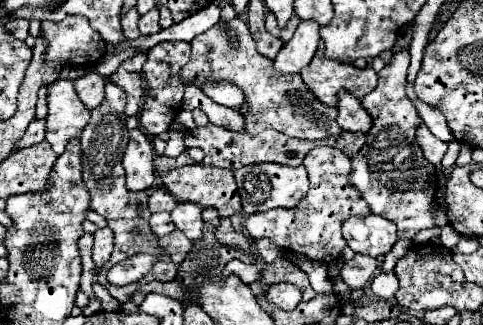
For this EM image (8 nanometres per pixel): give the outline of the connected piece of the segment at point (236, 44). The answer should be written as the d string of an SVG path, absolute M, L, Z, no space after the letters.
M235 17L233 21L219 21L205 33L197 35L191 41L191 47L193 55L191 61L183 67L181 79L193 85L201 85L207 79L225 79L235 83L249 101L249 113L245 115L247 133L257 135L263 129L277 129L287 137L299 137L309 141L343 133L343 129L337 125L337 109L319 103L319 99L315 99L315 95L311 95L311 91L303 83L301 75L277 73L273 69L273 61L263 57L255 49L249 27L239 17Z

